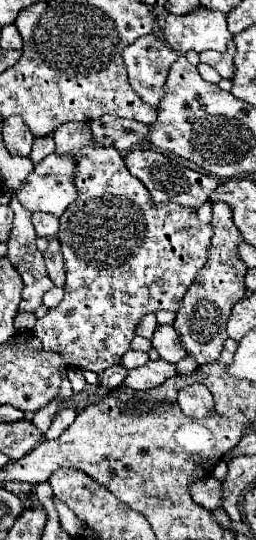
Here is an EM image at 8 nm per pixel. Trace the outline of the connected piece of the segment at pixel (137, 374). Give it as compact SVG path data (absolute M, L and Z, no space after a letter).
M149 360L147 366L135 368L127 372L127 378L123 380L123 386L133 390L149 390L159 384L163 384L167 378L175 374L175 366L165 360Z

